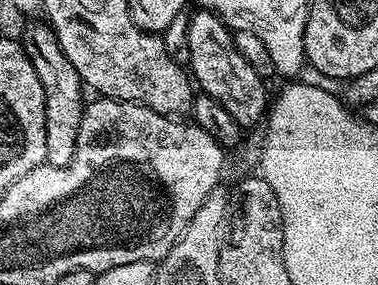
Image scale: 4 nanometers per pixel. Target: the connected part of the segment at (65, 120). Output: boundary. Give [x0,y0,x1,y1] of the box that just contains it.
[21,22,85,168]

